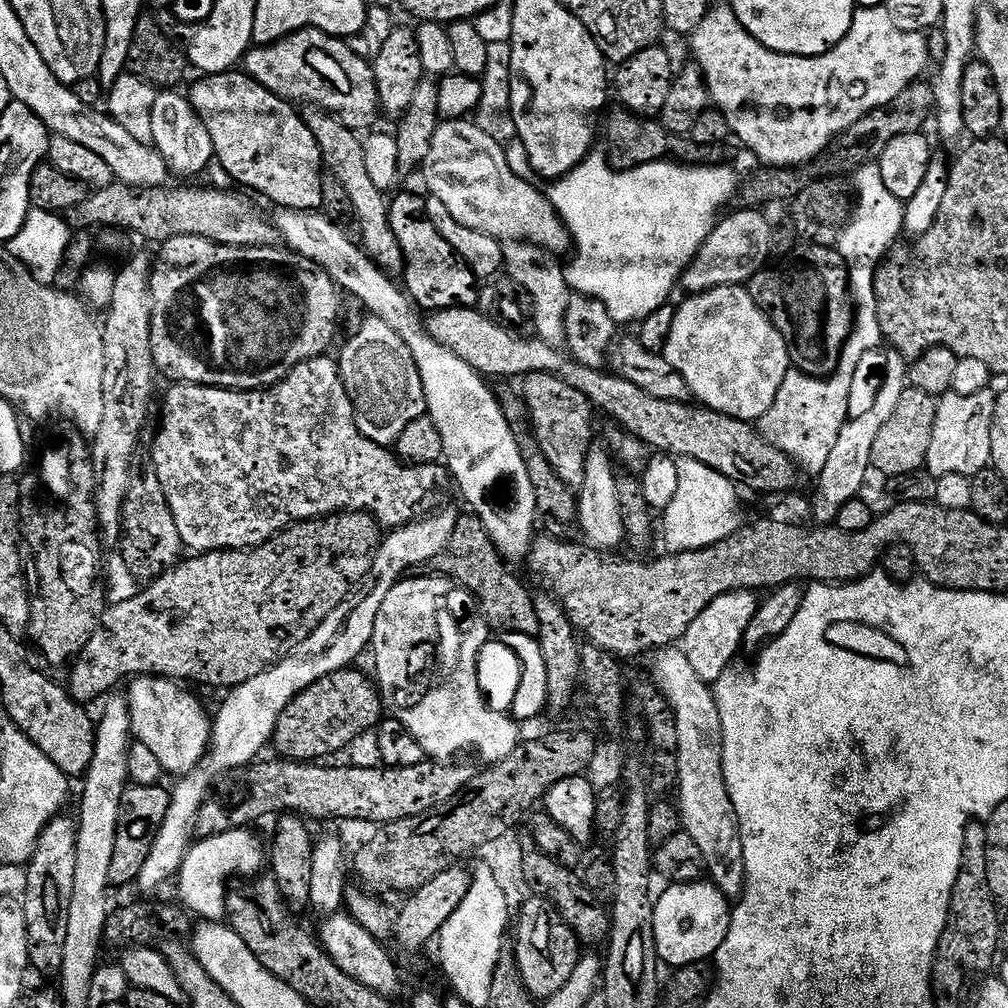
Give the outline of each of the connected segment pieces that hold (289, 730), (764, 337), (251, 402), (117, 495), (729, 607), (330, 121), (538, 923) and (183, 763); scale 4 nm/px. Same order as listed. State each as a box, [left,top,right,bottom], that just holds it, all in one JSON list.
[[274,670,382,762],[662,286,790,422],[152,354,450,554],[90,254,156,544],[680,591,758,685],[306,110,404,278],[514,906,582,1001],[126,676,212,778]]

